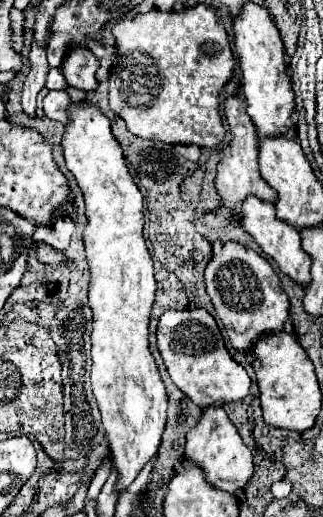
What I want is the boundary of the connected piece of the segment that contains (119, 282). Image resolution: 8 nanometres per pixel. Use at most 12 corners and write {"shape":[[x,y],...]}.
{"shape":[[72,104],[92,390],[122,492],[158,452],[144,202],[110,120]]}

